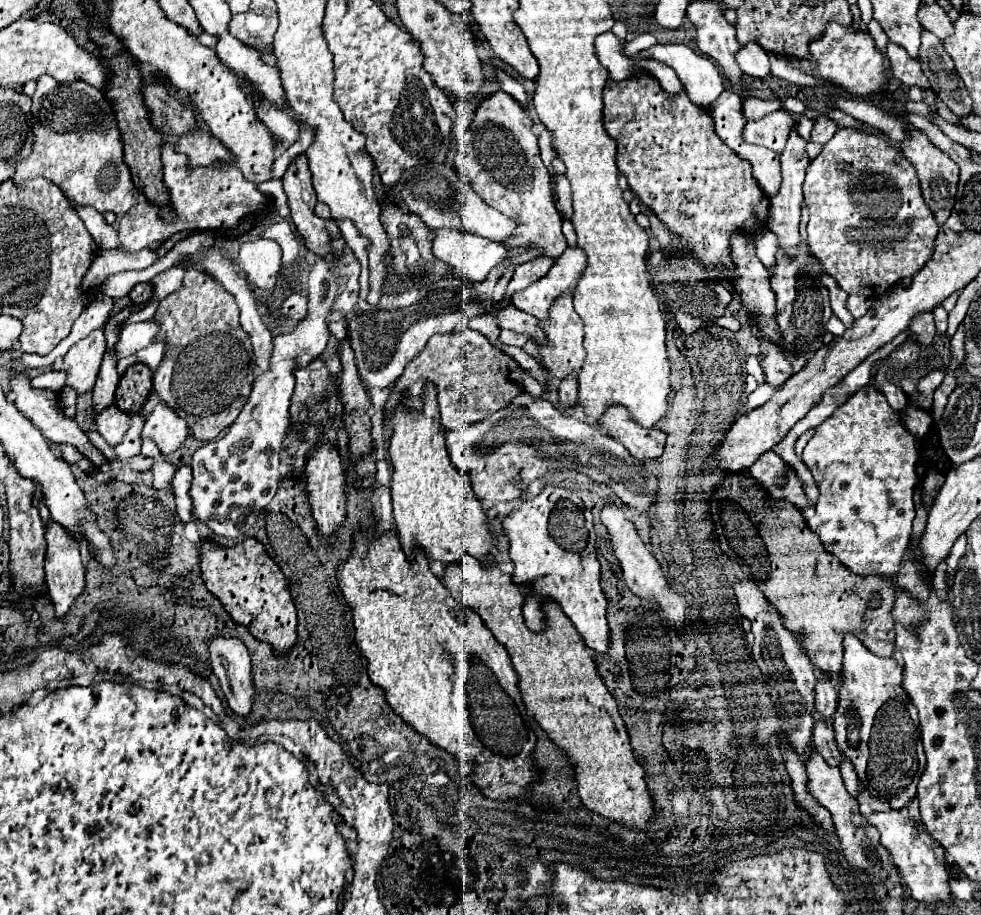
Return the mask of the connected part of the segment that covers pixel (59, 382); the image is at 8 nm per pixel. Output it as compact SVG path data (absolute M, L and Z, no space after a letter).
M56 369L46 371L46 373L38 375L38 377L34 377L34 379L32 379L32 385L38 387L38 389L50 389L50 391L56 391L56 393L58 393L58 391L64 387L62 371L56 371Z

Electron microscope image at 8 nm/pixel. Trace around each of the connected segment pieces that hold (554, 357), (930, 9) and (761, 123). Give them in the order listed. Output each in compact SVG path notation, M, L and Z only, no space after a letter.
M564 291L564 295L552 307L550 319L540 321L540 327L546 331L546 345L540 347L540 355L542 355L544 365L550 369L550 375L554 379L564 379L572 371L580 371L584 355L586 355L586 351L582 347L584 323L582 323L582 319L576 315L576 311L572 307L572 291Z
M938 3L922 7L918 11L918 21L922 23L922 27L932 31L940 39L946 39L952 33L952 23L948 23L948 15Z
M772 111L762 119L748 121L742 131L742 139L746 143L762 145L776 153L782 153L792 123L794 119L786 111Z

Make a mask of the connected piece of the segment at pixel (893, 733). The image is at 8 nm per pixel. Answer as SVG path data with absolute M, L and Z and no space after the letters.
M852 633L844 635L842 645L842 683L832 721L838 749L852 759L860 781L874 797L886 799L892 807L906 807L916 795L926 757L920 741L918 711L902 689L902 665L896 659L872 655Z

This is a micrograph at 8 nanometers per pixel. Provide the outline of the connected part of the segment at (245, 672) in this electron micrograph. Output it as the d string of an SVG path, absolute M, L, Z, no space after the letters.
M212 637L208 643L210 665L220 681L228 707L238 715L248 715L252 709L254 685L250 679L250 655L240 639Z

